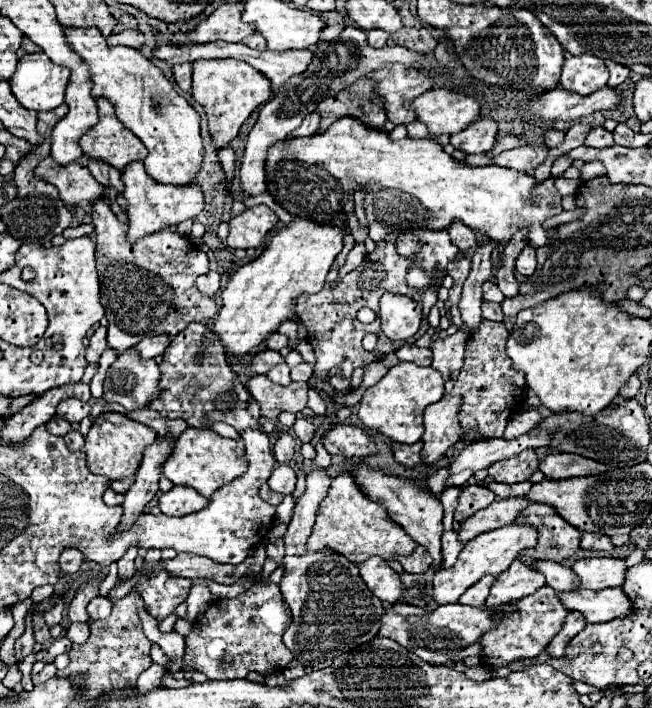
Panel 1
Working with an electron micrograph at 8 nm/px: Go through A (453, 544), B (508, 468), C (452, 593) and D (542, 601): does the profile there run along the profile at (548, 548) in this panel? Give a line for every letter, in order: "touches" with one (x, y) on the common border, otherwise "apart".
A: apart
B: apart
C: touches (537, 535)
D: apart

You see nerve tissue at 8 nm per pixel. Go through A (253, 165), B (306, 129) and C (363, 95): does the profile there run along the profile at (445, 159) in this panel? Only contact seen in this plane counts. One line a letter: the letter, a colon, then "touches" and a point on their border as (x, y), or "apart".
A: touches (265, 160)
B: touches (303, 136)
C: touches (354, 118)

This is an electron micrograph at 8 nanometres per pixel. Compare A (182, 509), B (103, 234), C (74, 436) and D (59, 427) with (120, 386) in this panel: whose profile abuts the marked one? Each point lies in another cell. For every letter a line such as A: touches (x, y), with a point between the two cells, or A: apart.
A: apart
B: touches (127, 349)
C: apart
D: apart

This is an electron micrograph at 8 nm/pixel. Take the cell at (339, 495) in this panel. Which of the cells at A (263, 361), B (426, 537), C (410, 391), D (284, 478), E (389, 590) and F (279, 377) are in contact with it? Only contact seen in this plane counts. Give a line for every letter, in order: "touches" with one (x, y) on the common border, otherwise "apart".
A: apart
B: touches (383, 507)
C: apart
D: apart
E: touches (371, 557)
F: apart

